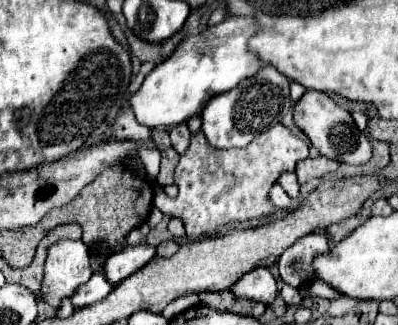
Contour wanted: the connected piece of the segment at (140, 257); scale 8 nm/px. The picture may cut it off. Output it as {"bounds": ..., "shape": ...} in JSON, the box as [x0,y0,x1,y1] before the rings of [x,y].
{"bounds":[104,245,156,285],"shape":[[[136,245],[136,247],[126,247],[122,251],[116,251],[114,255],[110,255],[104,263],[104,275],[106,279],[116,285],[122,279],[130,277],[132,273],[136,273],[138,269],[142,269],[152,257],[156,255],[156,247],[152,245]]]}

